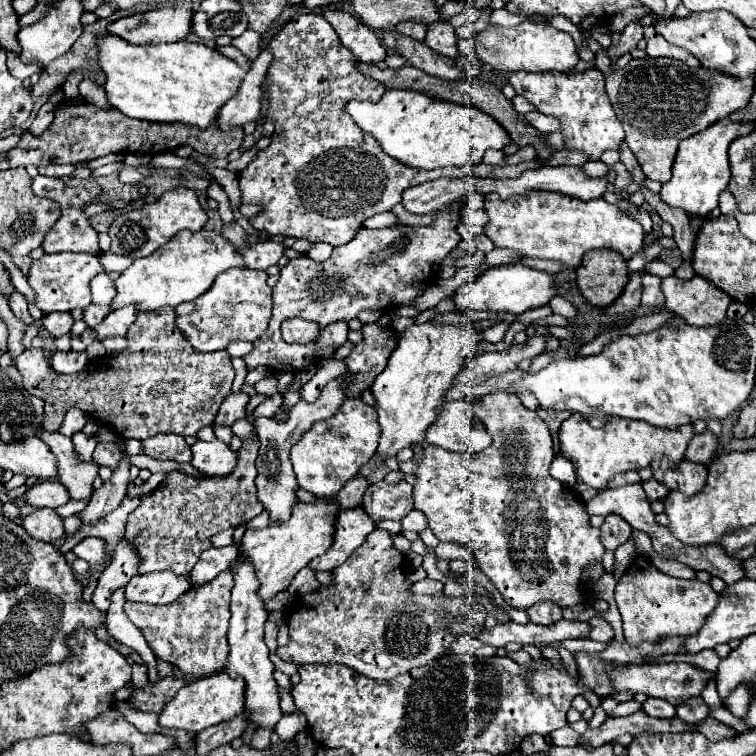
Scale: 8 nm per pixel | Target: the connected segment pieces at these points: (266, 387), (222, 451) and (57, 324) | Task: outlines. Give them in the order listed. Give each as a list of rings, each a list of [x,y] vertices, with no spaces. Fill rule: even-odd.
[[[265,377],[259,383],[255,383],[255,391],[257,393],[265,393],[265,395],[275,395],[277,393],[277,381],[273,377]]]
[[[219,439],[207,443],[197,441],[193,447],[191,465],[207,475],[229,475],[237,465],[237,451],[229,447],[229,443],[221,443]]]
[[[49,313],[49,315],[45,315],[45,329],[53,337],[61,337],[61,335],[69,333],[73,323],[75,323],[75,319],[71,317],[71,313]]]

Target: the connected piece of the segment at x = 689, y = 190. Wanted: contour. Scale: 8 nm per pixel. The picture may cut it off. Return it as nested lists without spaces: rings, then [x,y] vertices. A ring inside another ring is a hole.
[[[729,117],[723,121],[717,121],[715,125],[709,125],[705,131],[699,131],[697,135],[691,135],[687,141],[679,143],[679,153],[675,155],[673,163],[673,177],[663,183],[661,197],[669,207],[679,207],[687,213],[697,213],[701,217],[707,217],[709,211],[717,207],[719,193],[727,189],[731,171],[729,171],[729,159],[727,149],[733,139],[743,137],[755,129],[753,121],[747,123],[735,123]]]

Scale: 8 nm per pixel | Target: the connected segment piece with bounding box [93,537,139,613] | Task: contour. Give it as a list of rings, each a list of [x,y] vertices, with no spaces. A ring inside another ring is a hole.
[[[127,537],[119,539],[119,547],[115,547],[113,561],[107,567],[107,571],[99,577],[99,585],[93,593],[93,603],[101,613],[107,613],[111,603],[111,593],[125,585],[131,577],[135,577],[139,571],[139,555],[135,553],[135,545],[127,541]]]

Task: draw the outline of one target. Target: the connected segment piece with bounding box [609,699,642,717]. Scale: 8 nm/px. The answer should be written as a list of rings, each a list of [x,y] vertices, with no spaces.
[[[632,699],[627,702],[620,703],[614,710],[614,712],[609,715],[610,717],[624,717],[631,715],[639,710],[641,710],[642,704]]]

